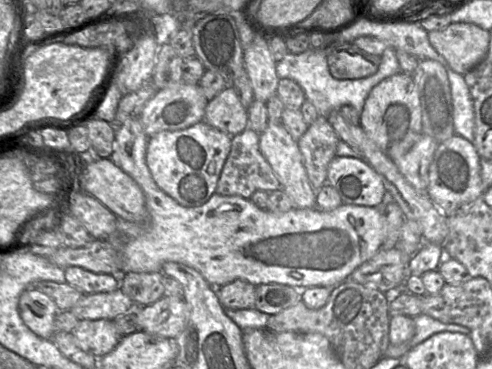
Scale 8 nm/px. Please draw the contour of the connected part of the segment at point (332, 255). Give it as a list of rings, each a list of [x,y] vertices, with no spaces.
[[[140,116],[139,117],[135,117],[135,118],[127,118],[121,125],[116,125],[116,130],[115,130],[115,139],[116,139],[116,154],[117,154],[117,161],[119,162],[119,167],[125,172],[127,173],[141,188],[144,197],[145,197],[145,203],[146,203],[146,208],[147,208],[147,224],[135,224],[126,220],[123,220],[122,218],[117,218],[116,217],[116,229],[113,233],[112,236],[110,236],[107,239],[94,239],[94,240],[108,240],[109,242],[111,242],[111,244],[118,250],[120,256],[121,256],[121,273],[128,273],[128,272],[136,272],[136,273],[152,273],[152,272],[161,272],[162,270],[162,266],[164,263],[166,262],[178,262],[178,263],[182,263],[185,264],[189,267],[192,267],[193,269],[197,270],[202,276],[203,278],[215,289],[230,283],[236,279],[241,279],[244,281],[247,281],[251,284],[253,284],[254,286],[258,286],[258,285],[262,285],[262,284],[269,284],[269,283],[278,283],[278,284],[283,284],[283,285],[289,285],[294,287],[295,289],[302,291],[303,289],[306,289],[308,287],[315,287],[315,286],[324,286],[324,287],[328,287],[328,288],[332,288],[342,282],[344,282],[345,280],[348,279],[349,275],[356,269],[358,268],[361,264],[363,264],[364,262],[370,260],[380,249],[382,246],[382,242],[384,239],[384,223],[383,223],[383,215],[382,212],[375,208],[375,207],[370,207],[370,206],[359,206],[359,205],[351,205],[351,204],[341,204],[340,206],[338,206],[337,208],[330,210],[330,211],[325,211],[322,210],[318,207],[314,207],[314,208],[293,208],[287,212],[284,213],[275,213],[275,212],[271,212],[268,210],[262,210],[260,208],[258,208],[250,199],[246,199],[243,198],[241,196],[225,196],[225,195],[220,195],[218,193],[214,193],[207,202],[205,202],[204,204],[200,205],[200,206],[196,206],[196,207],[185,207],[181,204],[179,204],[176,200],[174,200],[172,197],[170,197],[168,194],[166,194],[162,189],[159,188],[159,186],[156,184],[156,182],[154,181],[150,170],[146,164],[146,147],[147,147],[147,143],[148,143],[148,136],[146,135],[146,133],[144,132],[144,129],[142,127],[142,124],[140,122]]]

